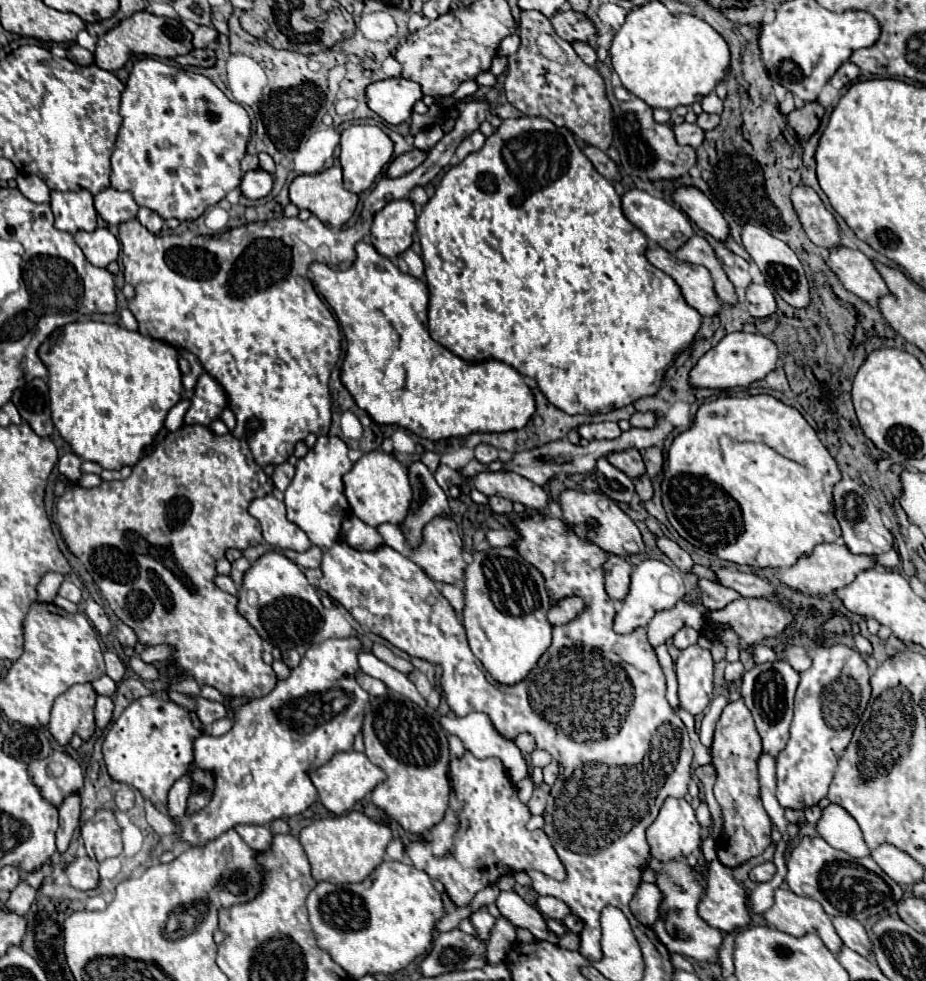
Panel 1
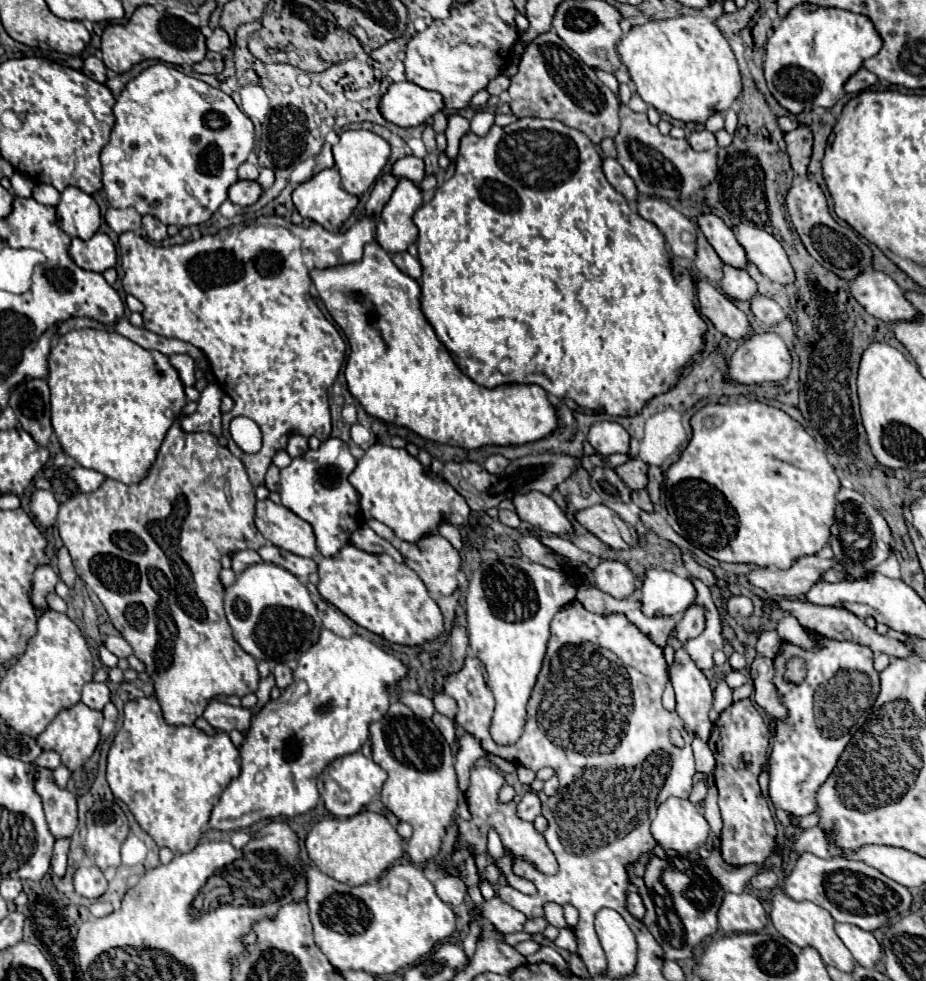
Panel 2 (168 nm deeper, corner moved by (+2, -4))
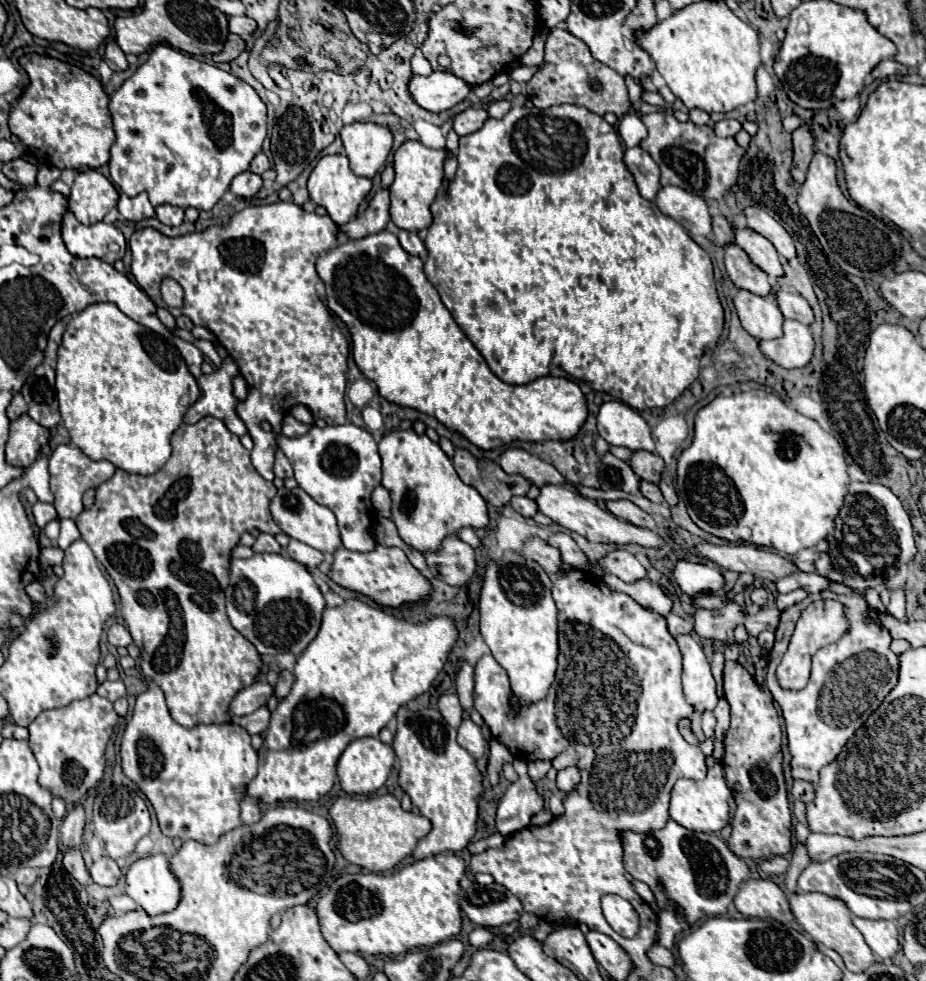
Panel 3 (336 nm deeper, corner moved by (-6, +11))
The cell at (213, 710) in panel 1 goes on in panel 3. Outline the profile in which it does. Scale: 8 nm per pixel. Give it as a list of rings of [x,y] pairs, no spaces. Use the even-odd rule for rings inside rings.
[[[258,681],[258,683],[250,685],[248,689],[242,689],[234,697],[230,709],[234,715],[250,715],[252,711],[256,711],[268,703],[272,691],[274,691],[272,685],[268,685],[266,681]]]

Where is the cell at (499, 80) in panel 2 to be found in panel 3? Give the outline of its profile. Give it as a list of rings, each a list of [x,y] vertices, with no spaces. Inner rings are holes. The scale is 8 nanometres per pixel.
[[[518,65],[510,75],[512,75],[512,79],[514,81],[518,81],[518,83],[526,83],[526,81],[530,81],[532,79],[532,73],[536,73],[538,67],[526,67],[526,65]]]

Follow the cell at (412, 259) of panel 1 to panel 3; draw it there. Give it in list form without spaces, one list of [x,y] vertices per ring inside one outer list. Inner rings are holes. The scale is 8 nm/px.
[[[400,231],[398,233],[398,239],[400,239],[400,245],[410,253],[410,255],[418,255],[422,261],[426,259],[426,247],[424,243],[420,241],[420,237],[416,233],[410,233],[410,231]]]

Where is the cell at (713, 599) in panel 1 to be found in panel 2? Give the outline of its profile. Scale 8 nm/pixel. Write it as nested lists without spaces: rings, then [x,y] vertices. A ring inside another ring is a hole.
[[[730,596],[726,610],[732,618],[748,618],[752,614],[752,602],[746,596]]]

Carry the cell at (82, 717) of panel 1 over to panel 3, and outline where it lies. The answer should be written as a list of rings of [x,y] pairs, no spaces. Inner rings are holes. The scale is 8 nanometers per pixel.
[[[90,695],[80,701],[70,701],[66,707],[40,713],[30,725],[28,745],[40,765],[38,781],[52,797],[62,799],[66,805],[78,805],[86,799],[86,793],[102,779],[106,767],[106,745],[118,723],[118,713],[112,701]]]

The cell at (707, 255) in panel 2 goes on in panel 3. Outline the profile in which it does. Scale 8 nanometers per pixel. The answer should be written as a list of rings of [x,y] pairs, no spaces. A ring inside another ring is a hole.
[[[722,213],[712,217],[712,237],[714,237],[714,243],[722,245],[722,247],[732,243],[732,225],[728,223],[728,219]]]

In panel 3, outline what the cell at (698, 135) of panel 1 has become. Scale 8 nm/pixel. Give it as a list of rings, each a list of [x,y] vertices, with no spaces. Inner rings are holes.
[[[722,119],[714,125],[714,131],[718,137],[734,137],[742,129],[742,123],[736,119]]]

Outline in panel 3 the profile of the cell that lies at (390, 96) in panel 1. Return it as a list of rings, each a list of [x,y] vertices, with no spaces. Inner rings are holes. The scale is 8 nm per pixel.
[[[434,71],[428,77],[414,75],[410,93],[420,107],[440,113],[464,101],[472,93],[472,87],[448,71]]]

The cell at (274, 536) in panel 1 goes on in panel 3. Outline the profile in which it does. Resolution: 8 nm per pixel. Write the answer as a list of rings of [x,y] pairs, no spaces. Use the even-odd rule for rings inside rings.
[[[296,487],[296,489],[278,489],[276,497],[272,499],[270,503],[270,511],[272,511],[272,517],[274,521],[280,525],[280,529],[292,537],[292,539],[298,539],[322,553],[334,553],[340,545],[342,545],[342,539],[340,539],[340,531],[338,531],[338,525],[336,525],[336,517],[334,513],[316,503],[304,489]]]

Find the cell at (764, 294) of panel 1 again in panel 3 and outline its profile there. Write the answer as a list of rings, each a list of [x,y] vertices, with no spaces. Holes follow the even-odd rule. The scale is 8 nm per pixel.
[[[782,289],[776,293],[776,301],[778,301],[780,311],[784,313],[786,319],[794,319],[804,325],[810,325],[814,321],[812,307],[808,305],[808,301],[802,295],[794,295],[794,293],[788,293]]]

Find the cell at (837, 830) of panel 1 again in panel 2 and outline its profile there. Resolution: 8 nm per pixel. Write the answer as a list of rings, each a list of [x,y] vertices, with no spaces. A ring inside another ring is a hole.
[[[814,826],[814,828],[804,830],[796,838],[794,848],[798,852],[812,852],[818,858],[834,858],[834,856],[842,856],[846,852],[844,848],[832,844],[832,840],[828,838],[828,834],[820,826]]]

